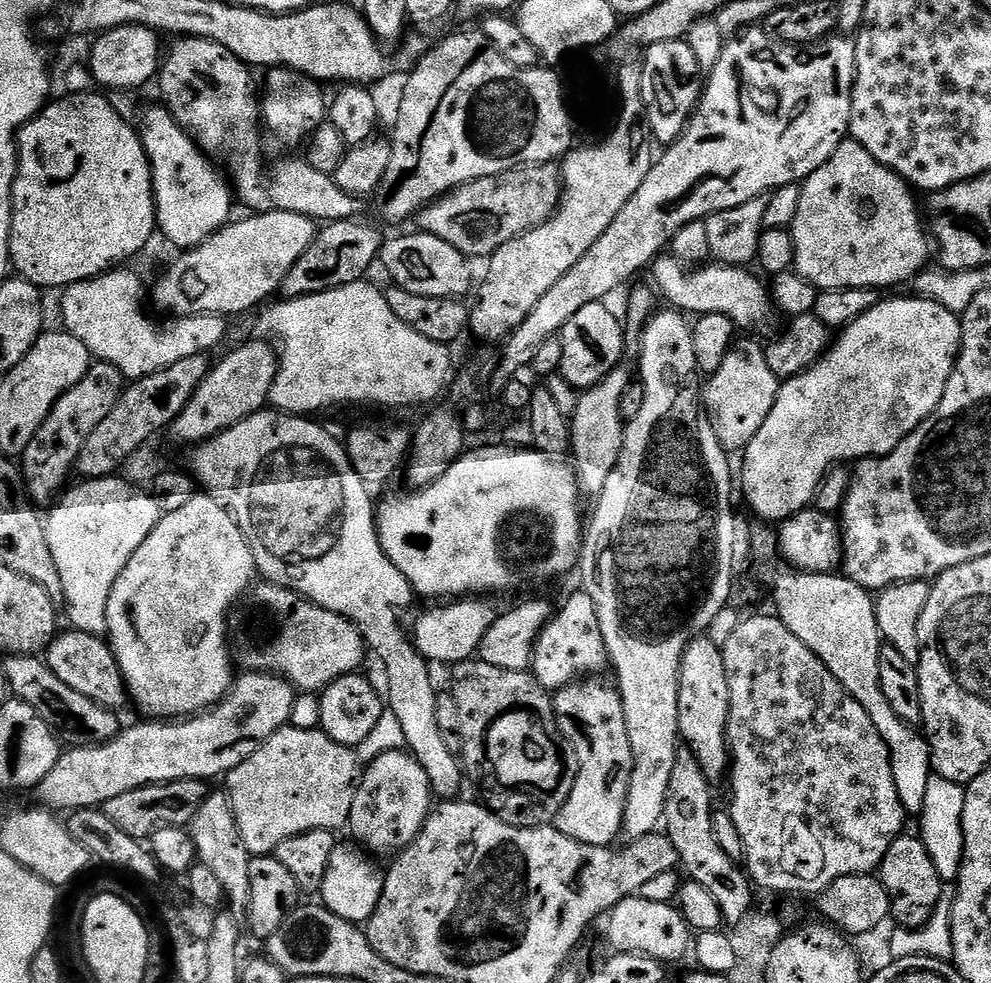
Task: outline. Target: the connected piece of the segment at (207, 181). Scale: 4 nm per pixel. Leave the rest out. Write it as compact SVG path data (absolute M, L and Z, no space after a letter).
M167 108L146 109L138 131L148 161L152 164L152 193L159 235L164 235L174 247L180 248L176 250L197 248L233 219L234 192L229 181L176 123Z

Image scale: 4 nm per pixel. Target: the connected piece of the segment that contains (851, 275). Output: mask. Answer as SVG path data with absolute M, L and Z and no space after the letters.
M846 138L834 154L814 174L803 181L798 214L790 229L794 238L794 271L818 290L826 288L871 288L885 290L895 284L907 285L925 271L928 264L930 236L922 219L922 208L916 205L917 193L894 170L882 166L866 146Z

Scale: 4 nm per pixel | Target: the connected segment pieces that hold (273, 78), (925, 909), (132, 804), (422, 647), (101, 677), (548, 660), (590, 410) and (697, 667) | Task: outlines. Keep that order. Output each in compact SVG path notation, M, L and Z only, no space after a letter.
M273 68L267 73L268 85L262 88L262 124L267 135L276 139L280 148L296 148L303 140L311 141L330 116L330 104L324 100L319 83L291 68Z
M901 834L886 850L886 858L882 858L878 869L880 881L886 886L886 894L890 898L891 918L902 928L923 928L930 922L939 899L945 890L945 881L941 880L938 870L930 854L926 854L926 846L919 835Z
M179 780L178 782L162 782L142 786L138 790L126 790L126 794L120 794L103 804L104 811L130 838L141 842L147 841L159 828L174 826L182 828L191 825L193 818L198 814L206 795L206 784L202 780Z
M456 598L448 603L437 603L440 604L437 608L426 609L417 618L414 631L414 643L420 655L433 665L455 666L473 659L479 653L482 638L486 638L486 630L494 626L498 615L498 608L492 604L483 604L480 600L483 599Z
M75 630L61 631L50 641L46 649L46 663L70 690L78 690L78 694L86 694L98 706L120 710L129 703L128 687L124 685L124 675L112 653L112 645L107 639L82 634Z
M577 590L564 604L564 609L557 611L551 623L544 628L536 649L532 652L530 671L542 687L559 690L581 678L600 674L609 667L608 651L602 638L602 626L598 626L598 614L594 610L594 602L590 594Z
M621 366L602 382L598 382L592 388L585 388L579 393L576 401L575 412L570 416L572 425L572 450L571 459L583 491L595 498L602 494L606 486L606 478L618 466L618 458L622 454L622 442L624 441L624 429L626 421L620 407L624 404L624 395L628 392L628 385L633 383L634 376Z
M706 638L690 642L684 651L678 686L678 726L680 739L692 749L702 774L710 782L729 775L728 715L730 714L730 682L726 682L726 662L721 648Z

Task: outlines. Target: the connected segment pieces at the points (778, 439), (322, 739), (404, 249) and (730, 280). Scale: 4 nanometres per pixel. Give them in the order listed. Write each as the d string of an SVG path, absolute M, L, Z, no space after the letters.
M915 294L907 295L896 296L893 300L881 299L880 303L875 304L866 314L859 316L854 322L850 322L850 326L846 326L833 339L828 351L814 367L798 374L792 380L781 383L780 393L774 402L774 410L770 410L770 418L766 418L766 422L762 422L762 430L758 430L758 434L754 434L754 438L742 453L742 459L744 459L744 496L748 499L749 506L762 519L783 522L789 516L793 516L795 512L803 512L813 503L816 489L819 488L833 466L839 465L841 462L848 462L844 460L859 462L885 456L886 453L895 450L915 428L923 424L938 406L938 402L946 390L946 382L956 368L956 357L960 354L960 316L946 310L946 306L942 306L933 300L925 300Z
M285 726L277 730L273 736L246 762L234 766L234 770L226 777L228 805L234 810L234 818L238 822L238 834L242 834L242 842L246 842L246 850L253 858L271 856L275 853L278 842L286 838L294 838L303 832L326 828L340 830L350 818L350 806L354 802L357 783L362 775L362 761L351 747L340 745L324 731L311 728L302 730Z
M413 231L413 236L400 236L397 240L383 241L378 257L386 271L392 275L391 283L410 294L422 294L426 298L464 298L473 291L472 268L469 257L462 255L450 242L434 238L428 232Z
M661 254L650 265L650 273L652 272L650 284L663 299L665 296L672 303L669 305L673 309L685 314L696 312L695 315L697 317L722 314L726 318L730 318L730 322L735 324L737 329L744 330L744 328L756 328L759 324L766 323L771 318L772 312L774 313L774 305L765 281L763 284L754 273L748 271L752 270L744 266L722 264L719 262L709 262L703 266L685 266L675 256Z

